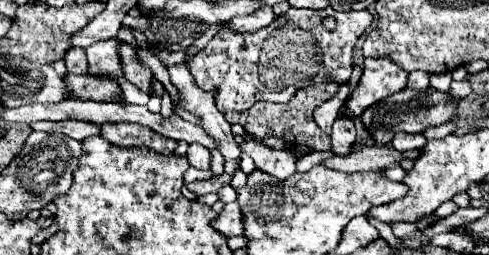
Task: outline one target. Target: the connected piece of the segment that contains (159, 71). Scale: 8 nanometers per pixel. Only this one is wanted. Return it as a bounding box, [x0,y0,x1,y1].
[136,49,179,103]

